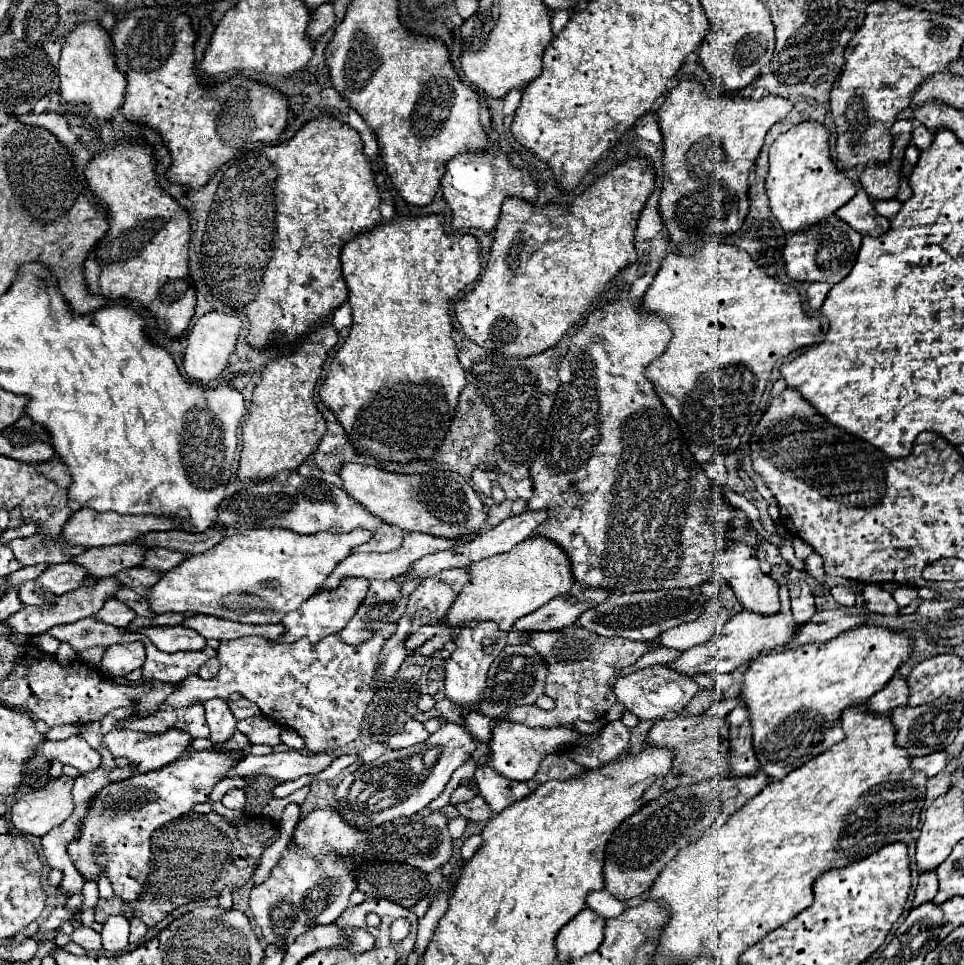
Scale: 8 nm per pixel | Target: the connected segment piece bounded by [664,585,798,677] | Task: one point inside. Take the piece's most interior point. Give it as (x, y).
(747, 635)

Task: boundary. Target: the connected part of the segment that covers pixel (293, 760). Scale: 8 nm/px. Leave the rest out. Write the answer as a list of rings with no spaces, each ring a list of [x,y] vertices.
[[[282,751],[270,753],[264,757],[256,757],[246,753],[234,767],[228,769],[226,777],[234,779],[248,779],[248,777],[272,777],[278,781],[292,781],[308,773],[318,773],[326,765],[330,765],[334,755],[302,755],[300,751]]]

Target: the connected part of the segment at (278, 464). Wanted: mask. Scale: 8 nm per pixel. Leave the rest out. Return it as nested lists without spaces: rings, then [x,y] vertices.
[[[332,325],[310,333],[290,357],[278,357],[262,371],[262,381],[252,393],[248,419],[242,425],[242,453],[238,479],[264,481],[280,471],[296,471],[320,443],[326,433],[326,423],[314,405],[314,391],[320,381],[322,365],[338,343],[338,333]]]

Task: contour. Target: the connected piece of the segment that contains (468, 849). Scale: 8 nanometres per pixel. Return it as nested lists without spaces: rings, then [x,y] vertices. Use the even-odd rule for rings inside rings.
[[[470,835],[468,839],[464,839],[464,845],[462,845],[462,859],[470,859],[470,857],[476,853],[480,841],[482,841],[480,835]]]

